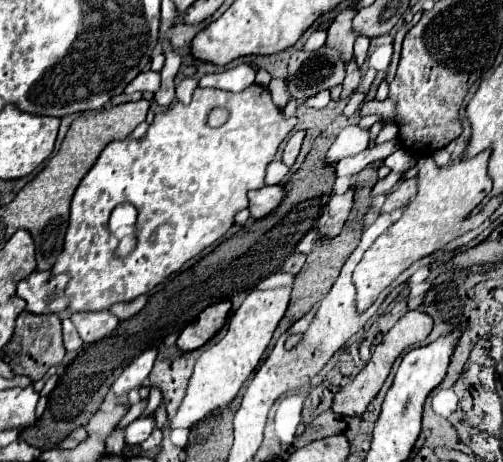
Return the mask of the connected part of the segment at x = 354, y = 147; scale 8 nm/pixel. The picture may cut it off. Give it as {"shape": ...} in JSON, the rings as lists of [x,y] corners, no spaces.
{"shape":[[[348,126],[344,128],[334,144],[330,146],[328,154],[326,154],[326,162],[338,162],[344,156],[354,156],[360,154],[362,150],[366,150],[370,144],[370,132],[360,128],[360,126]]]}

